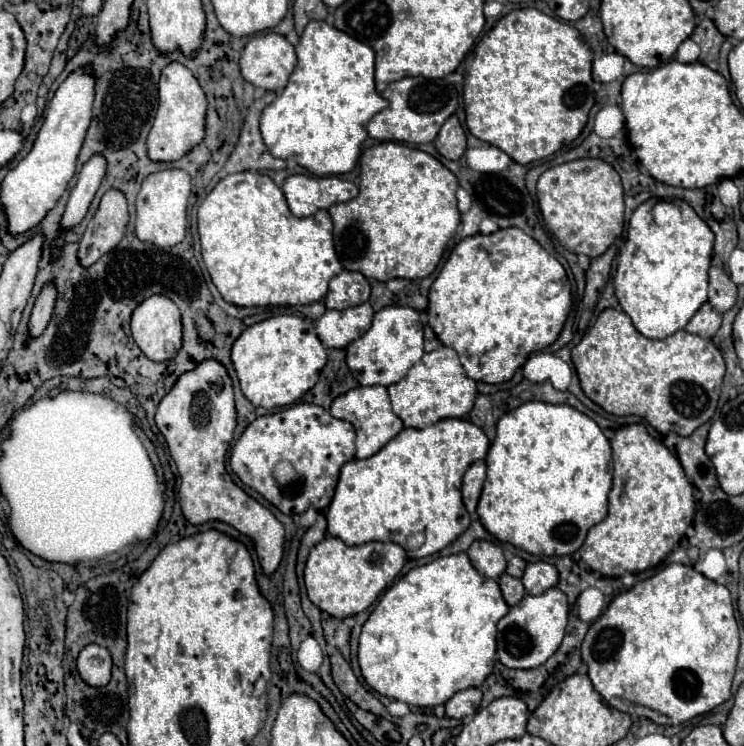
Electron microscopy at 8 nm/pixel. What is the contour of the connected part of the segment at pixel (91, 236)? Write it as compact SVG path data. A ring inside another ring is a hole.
M109 189L101 197L99 209L89 221L79 241L79 261L83 267L93 265L99 257L119 245L129 221L127 199L119 189Z

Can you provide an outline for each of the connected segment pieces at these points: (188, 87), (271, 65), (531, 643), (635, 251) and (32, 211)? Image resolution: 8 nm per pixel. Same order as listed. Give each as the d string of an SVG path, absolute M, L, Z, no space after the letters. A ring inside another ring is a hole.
M173 61L161 71L159 79L159 107L149 131L147 151L153 161L177 161L185 153L189 153L195 145L199 145L205 137L205 111L207 99L191 69Z
M279 33L251 37L239 59L245 81L267 91L281 91L287 85L295 63L297 57L293 45Z
M557 587L547 589L541 595L525 595L521 603L499 621L497 629L497 657L505 667L511 669L533 669L543 665L561 645L567 627L569 605L563 591Z
M651 199L631 215L627 241L617 257L615 295L639 333L665 339L683 329L707 301L707 271L714 233L683 199Z
M91 65L75 69L55 91L55 97L51 99L45 115L45 123L37 133L31 153L5 175L1 187L1 203L9 219L11 235L19 235L39 225L41 219L47 215L47 211L51 211L59 201L59 197L63 195L69 179L75 173L75 161L83 145L83 137L89 129L93 97L95 97L95 75Z

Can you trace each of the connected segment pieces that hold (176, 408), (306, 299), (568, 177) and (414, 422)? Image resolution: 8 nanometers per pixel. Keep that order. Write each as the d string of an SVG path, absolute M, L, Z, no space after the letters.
M203 361L203 365L197 365L191 373L183 373L173 389L161 399L155 423L181 475L179 503L185 519L193 525L207 521L225 521L233 525L253 539L263 571L273 573L283 557L283 525L267 507L237 487L225 469L225 453L237 425L233 381L227 369L219 365L219 361Z
M243 171L243 173L233 173L233 175L227 175L225 179L221 179L215 189L205 197L205 201L201 203L199 207L199 213L197 213L197 219L199 219L199 237L201 237L201 249L203 249L203 261L207 265L207 271L211 275L211 281L213 285L219 289L221 297L231 303L231 305L237 305L237 307L255 307L255 305L261 305L261 307L267 307L267 305L273 305L273 307L287 307L287 305L309 305L309 303L315 303L315 301L321 301L325 295L327 295L327 285L329 281L341 271L341 263L335 255L335 247L333 247L333 237L331 237L331 229L333 229L333 223L331 223L331 217L325 209L317 211L313 217L305 217L305 219L299 219L295 217L289 207L287 207L287 201L283 197L283 191L267 177L267 175L261 175L261 173L253 173L253 171Z
M577 159L547 169L537 181L537 199L547 229L571 253L585 253L593 259L623 233L621 177L603 159Z
M441 345L439 349L425 353L423 359L415 363L399 383L391 385L389 397L395 415L401 417L405 427L423 429L441 419L467 415L475 403L477 385L471 377L465 375L457 353L451 347Z

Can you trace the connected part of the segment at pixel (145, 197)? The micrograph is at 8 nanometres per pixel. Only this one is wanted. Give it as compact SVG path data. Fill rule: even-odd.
M165 169L145 177L137 195L137 221L135 235L141 241L153 243L161 249L175 247L187 233L187 199L191 193L191 177L183 169Z

